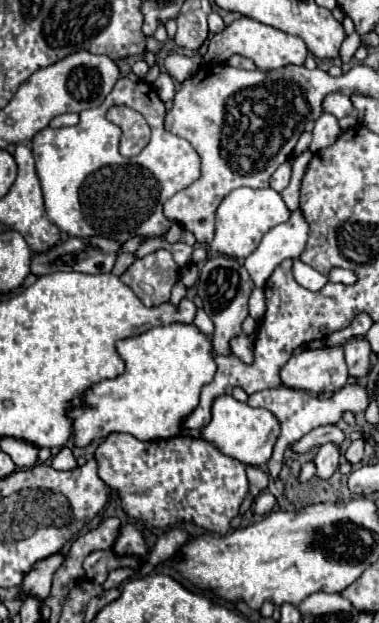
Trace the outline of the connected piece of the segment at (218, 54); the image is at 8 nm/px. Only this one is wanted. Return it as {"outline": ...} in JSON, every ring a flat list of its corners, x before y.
{"outline":[[240,17,238,21,228,25,222,33,216,33,210,39,210,47,208,47,208,53,204,55,204,61,206,63,224,63,232,53,252,59,256,63,256,67,262,71,272,71,272,69,282,69,286,65,304,65,308,49,306,49,306,43,296,35,288,35,284,31,278,31,278,29,264,25,260,21,254,21,250,17]]}

